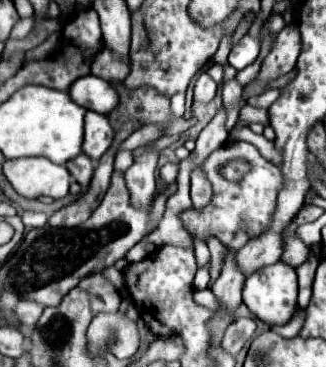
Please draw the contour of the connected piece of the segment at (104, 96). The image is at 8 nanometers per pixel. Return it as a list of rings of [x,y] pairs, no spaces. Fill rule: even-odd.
[[[95,75],[79,77],[69,87],[69,95],[73,101],[77,101],[77,105],[103,115],[109,115],[119,105],[119,93],[113,89],[113,85]]]

